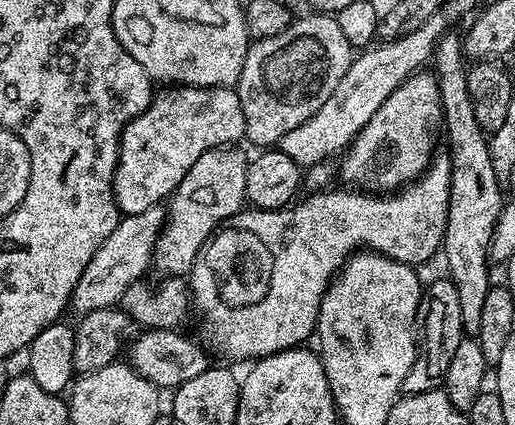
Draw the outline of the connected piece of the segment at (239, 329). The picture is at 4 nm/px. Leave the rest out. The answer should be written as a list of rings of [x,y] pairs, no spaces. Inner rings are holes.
[[[436,158],[431,166],[415,180],[414,183],[402,188],[398,193],[387,193],[384,199],[378,199],[375,193],[352,193],[347,191],[331,191],[326,193],[315,193],[312,199],[307,199],[304,203],[296,202],[286,209],[277,211],[260,211],[258,209],[244,209],[230,220],[229,225],[224,225],[211,236],[206,247],[199,253],[194,265],[189,272],[191,279],[191,291],[195,294],[194,306],[199,306],[203,310],[203,315],[207,318],[209,326],[215,330],[215,343],[231,359],[251,359],[258,360],[265,355],[276,355],[278,351],[290,351],[298,348],[307,338],[314,336],[319,322],[319,307],[323,304],[323,297],[327,294],[333,280],[338,276],[342,266],[356,254],[360,249],[370,249],[378,254],[387,255],[390,259],[395,259],[398,263],[410,263],[420,265],[426,259],[431,259],[435,254],[440,254],[444,246],[446,237],[447,215],[450,213],[450,193],[451,193],[451,171],[452,164],[445,158]]]

